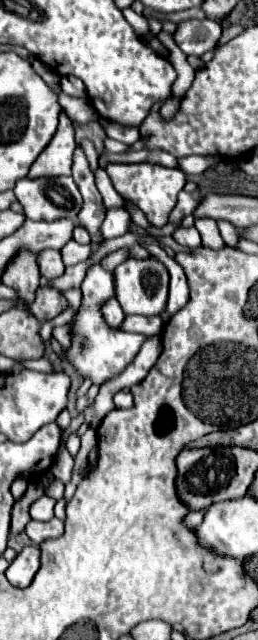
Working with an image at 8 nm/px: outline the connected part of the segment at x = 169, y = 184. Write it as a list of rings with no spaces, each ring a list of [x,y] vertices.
[[[108,164],[106,172],[116,192],[122,198],[134,202],[156,228],[162,228],[168,222],[168,214],[176,204],[176,196],[186,184],[186,176],[182,170],[158,164]]]

